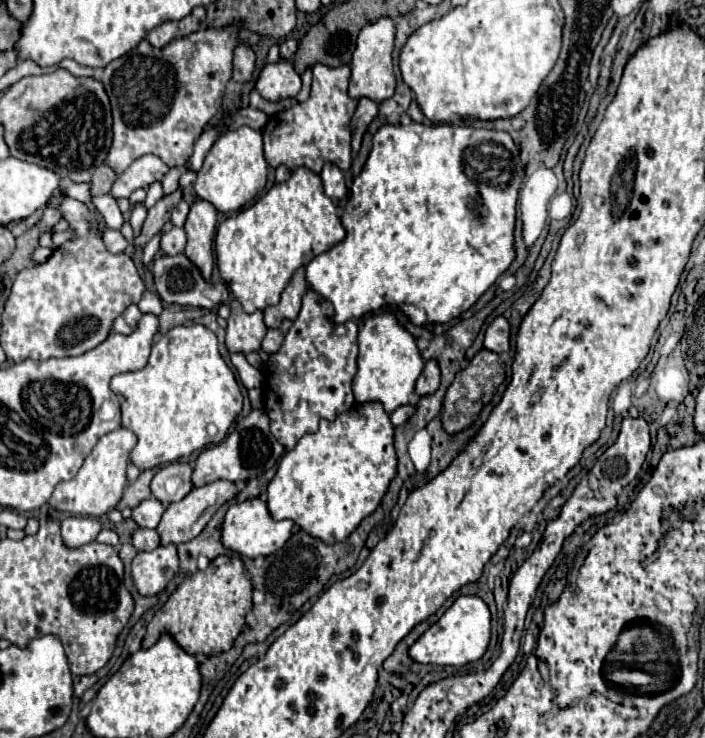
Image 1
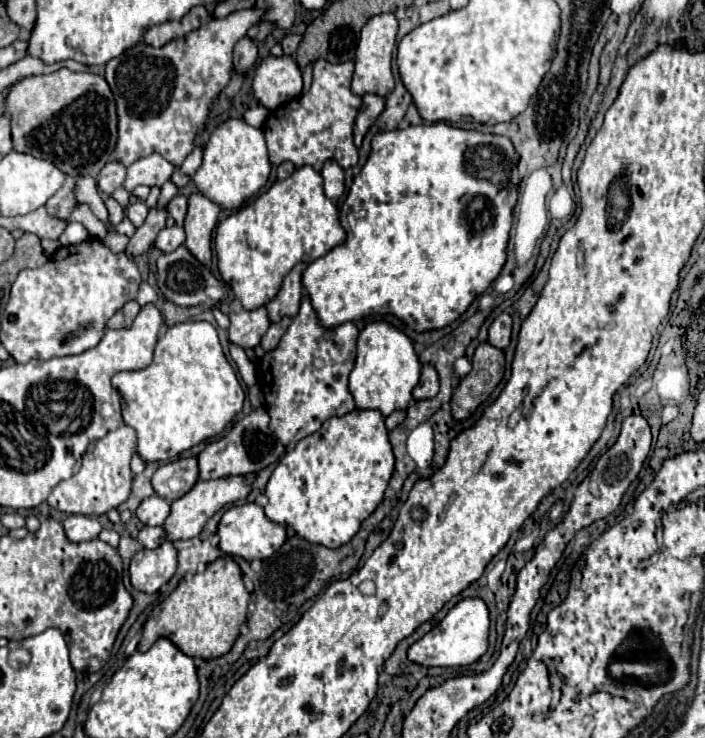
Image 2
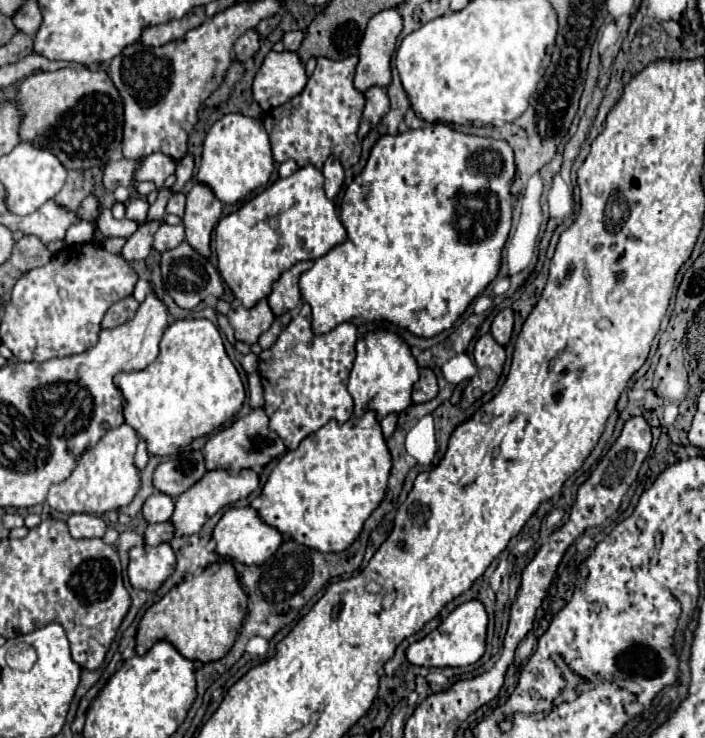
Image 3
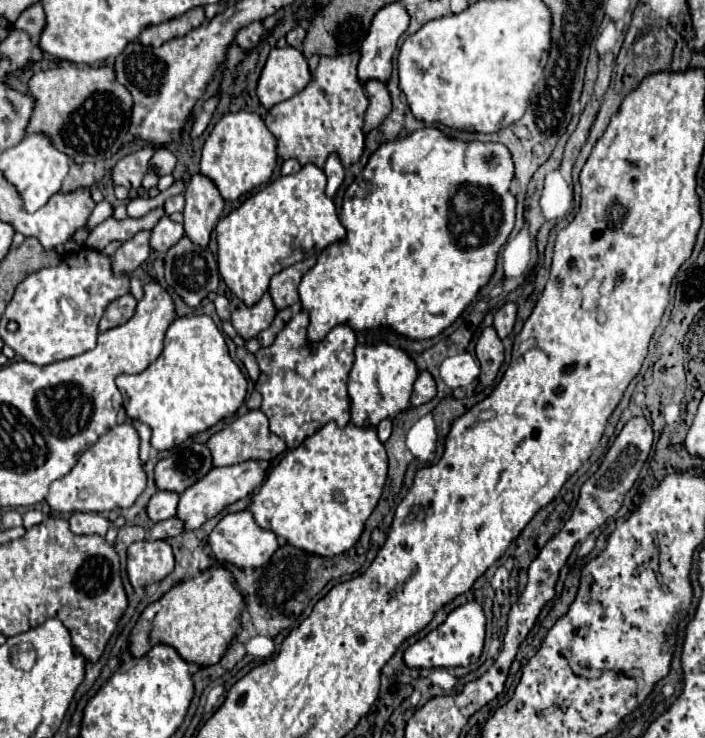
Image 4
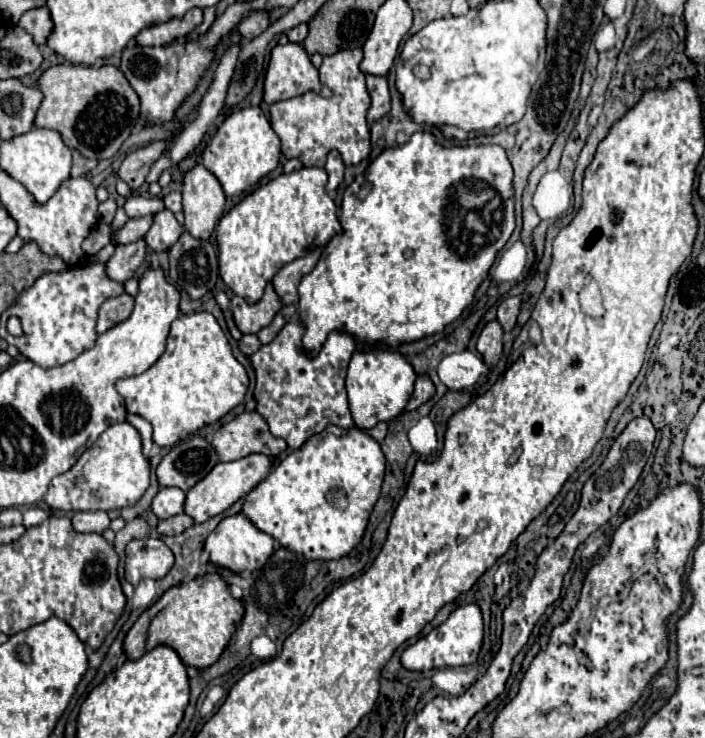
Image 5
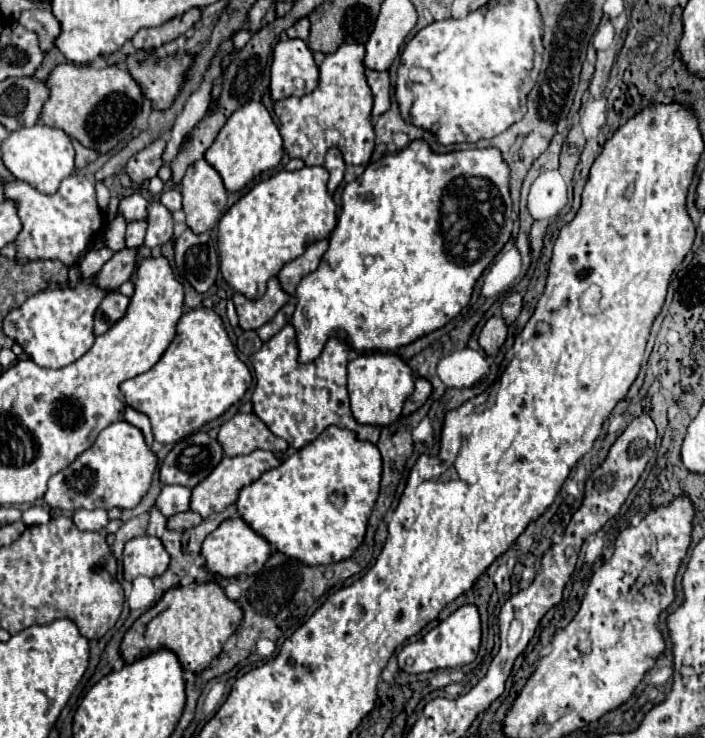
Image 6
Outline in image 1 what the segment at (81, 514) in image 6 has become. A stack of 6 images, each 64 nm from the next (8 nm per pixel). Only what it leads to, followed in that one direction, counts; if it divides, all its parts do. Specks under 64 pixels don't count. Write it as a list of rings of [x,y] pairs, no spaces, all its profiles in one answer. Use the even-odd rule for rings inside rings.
[[[68,516],[60,524],[62,538],[68,548],[80,548],[88,542],[94,542],[100,528],[100,522],[90,516]]]

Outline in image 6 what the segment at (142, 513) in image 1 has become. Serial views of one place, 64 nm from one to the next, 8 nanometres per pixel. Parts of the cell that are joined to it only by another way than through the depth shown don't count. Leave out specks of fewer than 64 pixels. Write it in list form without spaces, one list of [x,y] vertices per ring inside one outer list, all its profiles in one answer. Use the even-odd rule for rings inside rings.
[[[162,486],[160,496],[154,504],[166,518],[186,512],[190,508],[190,490],[184,486]]]

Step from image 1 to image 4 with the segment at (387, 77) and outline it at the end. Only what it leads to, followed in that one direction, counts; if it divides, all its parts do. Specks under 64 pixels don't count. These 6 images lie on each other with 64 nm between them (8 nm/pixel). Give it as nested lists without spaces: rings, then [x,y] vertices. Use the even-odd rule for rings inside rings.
[[[400,2],[388,4],[372,20],[368,36],[360,48],[358,80],[366,84],[368,80],[388,82],[392,74],[392,56],[398,46],[398,38],[406,32],[410,22],[408,12]]]

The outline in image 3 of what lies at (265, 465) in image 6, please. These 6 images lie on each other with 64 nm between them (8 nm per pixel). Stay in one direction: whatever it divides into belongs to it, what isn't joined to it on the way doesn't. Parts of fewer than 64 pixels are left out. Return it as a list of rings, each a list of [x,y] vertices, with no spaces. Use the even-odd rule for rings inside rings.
[[[212,470],[212,472],[206,472],[204,478],[200,478],[188,492],[184,492],[182,496],[176,498],[174,514],[170,520],[174,526],[174,536],[192,536],[192,534],[200,532],[204,522],[210,516],[214,516],[220,508],[246,498],[256,488],[258,488],[258,474],[254,470],[240,470],[240,472]]]

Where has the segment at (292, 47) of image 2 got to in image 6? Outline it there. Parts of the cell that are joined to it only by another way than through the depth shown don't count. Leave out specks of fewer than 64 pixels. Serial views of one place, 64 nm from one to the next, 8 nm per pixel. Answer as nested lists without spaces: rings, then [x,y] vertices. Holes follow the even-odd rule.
[[[308,18],[298,20],[292,28],[286,30],[288,38],[300,38],[300,40],[306,40],[306,38],[308,38],[308,32],[310,32],[310,22],[308,22]]]

